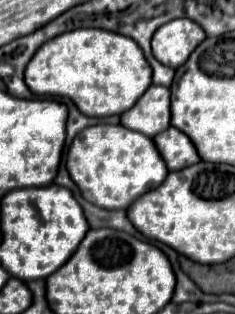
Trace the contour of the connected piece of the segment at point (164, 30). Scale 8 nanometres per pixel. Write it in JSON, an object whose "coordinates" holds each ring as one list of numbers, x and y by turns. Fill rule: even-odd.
{"coordinates":[[176,18,156,30,152,38,152,52,166,66,178,68,188,60,188,56,204,38,206,32,202,26,188,18]]}

